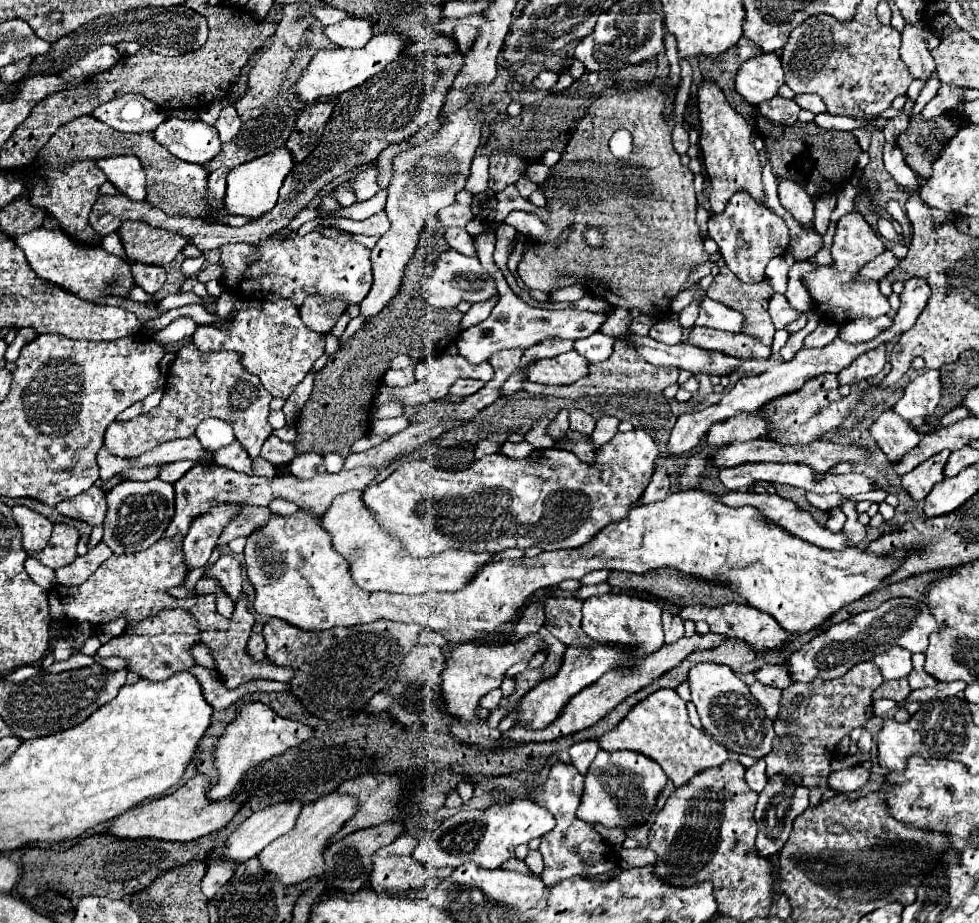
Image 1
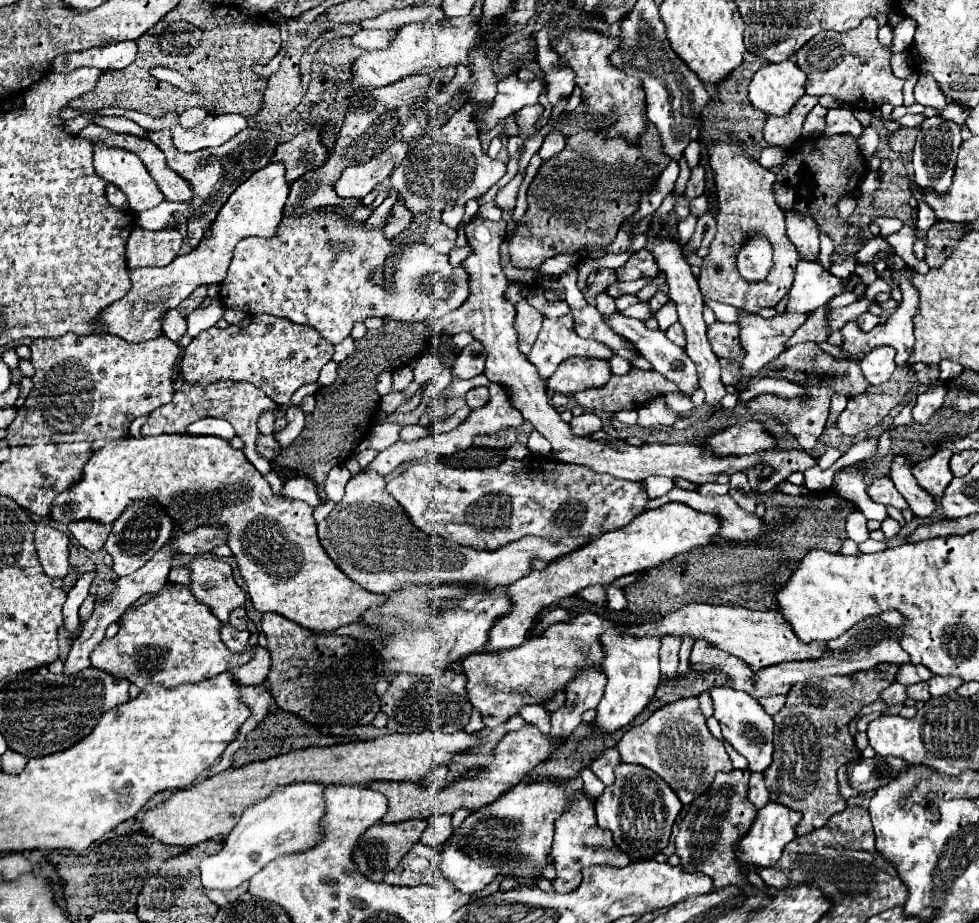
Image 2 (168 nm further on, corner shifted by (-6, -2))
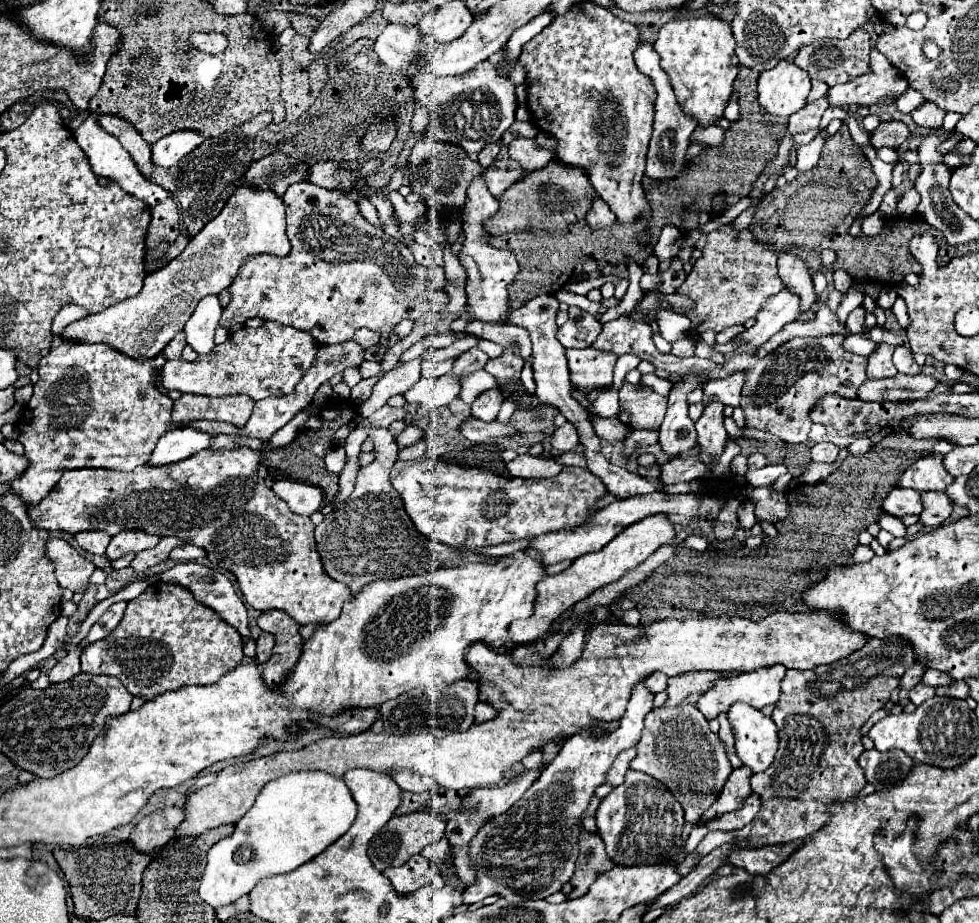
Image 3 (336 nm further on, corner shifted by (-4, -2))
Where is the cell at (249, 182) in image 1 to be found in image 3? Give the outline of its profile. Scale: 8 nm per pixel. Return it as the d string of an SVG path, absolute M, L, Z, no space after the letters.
M242 185L226 201L220 215L192 237L176 259L146 275L144 287L138 295L70 323L62 335L66 335L66 339L82 339L88 343L108 343L132 359L156 357L158 351L184 329L196 303L204 295L218 295L228 287L246 255L288 255L288 251L290 243L286 237L286 209L282 197L274 195L270 189Z

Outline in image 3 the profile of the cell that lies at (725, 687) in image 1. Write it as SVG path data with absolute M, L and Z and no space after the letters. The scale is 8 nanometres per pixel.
M734 703L728 709L728 721L732 725L736 755L752 773L766 771L778 749L776 725L770 717L746 703Z

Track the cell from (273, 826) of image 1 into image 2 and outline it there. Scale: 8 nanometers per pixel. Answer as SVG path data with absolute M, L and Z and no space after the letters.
M296 781L284 787L278 787L266 799L250 805L240 823L230 831L224 841L224 847L206 857L199 864L202 886L205 889L230 891L250 881L256 871L260 871L270 859L280 855L292 855L312 849L312 845L322 841L322 817L326 811L324 805L324 785L312 781Z

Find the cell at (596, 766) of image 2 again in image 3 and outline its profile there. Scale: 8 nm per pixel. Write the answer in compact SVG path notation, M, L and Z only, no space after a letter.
M626 749L626 751L622 751L622 753L614 759L612 767L610 767L608 773L606 773L606 783L608 783L608 785L616 787L616 785L622 785L622 783L624 783L624 775L626 775L626 771L628 771L628 763L630 763L630 759L634 759L634 755L636 755L634 749Z

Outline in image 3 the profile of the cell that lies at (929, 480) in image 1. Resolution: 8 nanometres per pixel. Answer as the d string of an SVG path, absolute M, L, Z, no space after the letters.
M942 455L920 457L904 471L900 485L916 491L946 491L954 477L944 469L942 459L944 459Z

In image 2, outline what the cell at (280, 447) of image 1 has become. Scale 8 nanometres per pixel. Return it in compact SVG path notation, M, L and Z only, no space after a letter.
M260 435L260 439L256 439L256 451L272 461L276 457L276 439L274 439L274 435Z

